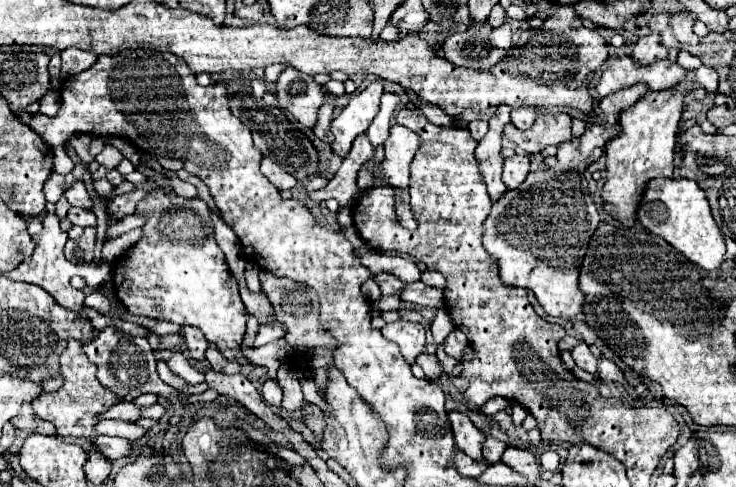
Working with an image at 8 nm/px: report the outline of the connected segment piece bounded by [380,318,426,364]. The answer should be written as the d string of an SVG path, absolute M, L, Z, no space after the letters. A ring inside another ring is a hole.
M398 318L396 322L386 324L380 332L386 340L392 340L400 346L400 352L408 364L414 364L416 356L422 352L424 342L426 342L424 326L418 322L404 320L404 318Z

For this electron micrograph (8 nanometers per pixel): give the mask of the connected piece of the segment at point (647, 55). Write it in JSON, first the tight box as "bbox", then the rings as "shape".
{"bbox":[632,32,668,62],"shape":[[[650,32],[646,38],[640,38],[638,42],[636,42],[636,46],[634,46],[634,52],[632,52],[632,56],[636,58],[636,60],[642,60],[642,62],[654,62],[654,60],[658,60],[658,58],[666,58],[668,56],[668,48],[660,42],[660,38],[658,38],[660,34],[658,32]]]}

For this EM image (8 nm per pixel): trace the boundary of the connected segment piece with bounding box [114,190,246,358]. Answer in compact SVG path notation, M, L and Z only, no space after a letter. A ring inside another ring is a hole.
M152 190L134 214L146 218L146 224L142 226L142 238L114 268L118 300L134 316L198 326L206 340L216 344L226 358L238 356L246 328L246 308L224 254L214 240L206 202Z

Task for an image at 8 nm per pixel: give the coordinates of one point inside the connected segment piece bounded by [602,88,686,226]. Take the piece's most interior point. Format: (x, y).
(644, 149)

